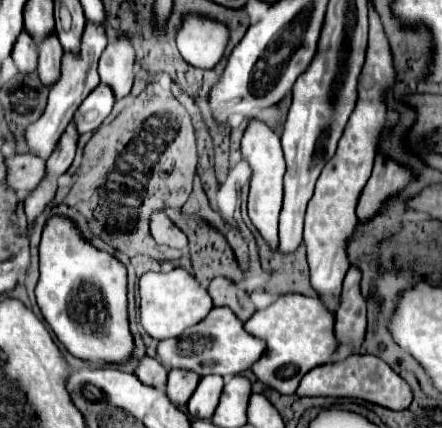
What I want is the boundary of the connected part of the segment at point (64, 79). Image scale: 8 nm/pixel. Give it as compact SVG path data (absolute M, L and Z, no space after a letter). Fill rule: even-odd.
M87 23L85 35L81 39L81 59L73 59L73 55L63 55L61 79L51 87L49 99L47 99L47 107L45 107L43 115L23 131L25 143L29 147L31 155L35 155L39 159L49 159L51 157L53 149L57 147L57 143L61 139L61 133L71 123L73 113L83 103L83 99L99 85L99 79L97 79L97 61L99 61L103 49L105 49L105 45L107 45L107 37L105 37L103 29L93 27L91 23Z

